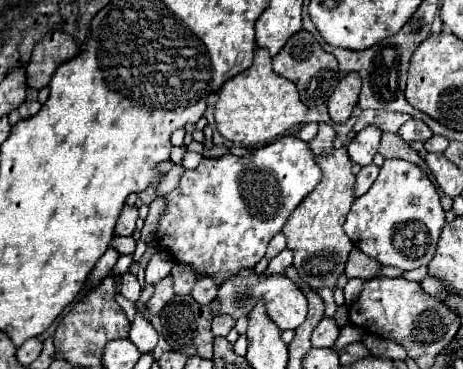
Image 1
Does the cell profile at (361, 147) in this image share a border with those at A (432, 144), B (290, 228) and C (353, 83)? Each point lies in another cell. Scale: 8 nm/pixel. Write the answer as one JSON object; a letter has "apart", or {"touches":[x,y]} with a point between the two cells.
{"A":"apart","B":{"touches":[348,155]},"C":"apart"}

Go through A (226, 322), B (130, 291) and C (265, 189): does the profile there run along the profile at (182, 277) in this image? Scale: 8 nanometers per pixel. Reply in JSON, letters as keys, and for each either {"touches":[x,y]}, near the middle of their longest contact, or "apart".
{"A":"apart","B":"apart","C":{"touches":[189,265]}}

